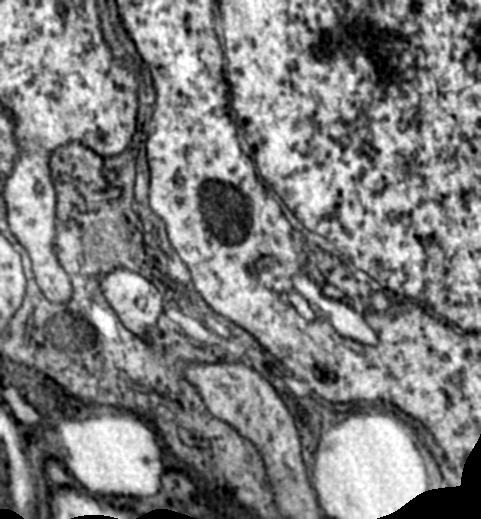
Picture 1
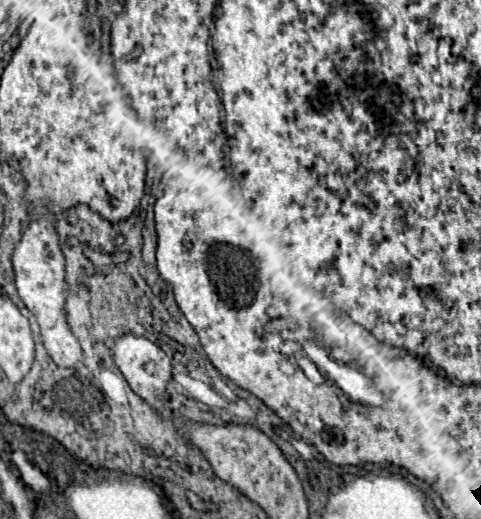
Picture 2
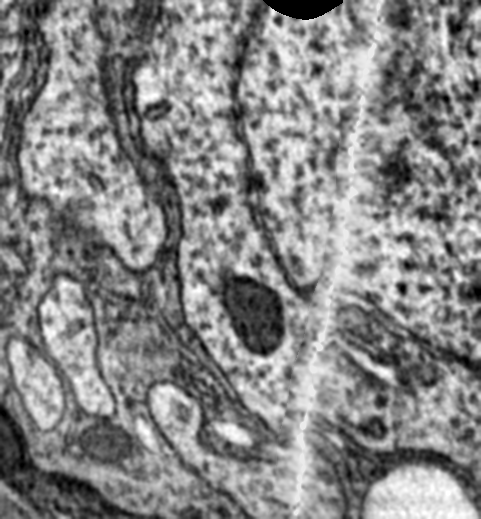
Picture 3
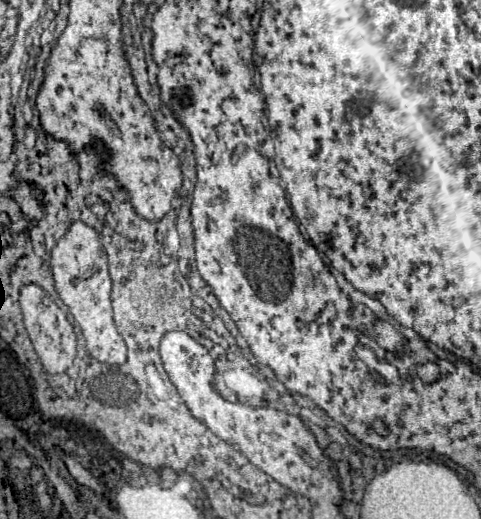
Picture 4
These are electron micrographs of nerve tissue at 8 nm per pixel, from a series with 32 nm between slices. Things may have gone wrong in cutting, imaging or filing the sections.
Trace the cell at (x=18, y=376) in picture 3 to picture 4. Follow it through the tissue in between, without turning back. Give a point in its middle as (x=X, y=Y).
(x=54, y=342)

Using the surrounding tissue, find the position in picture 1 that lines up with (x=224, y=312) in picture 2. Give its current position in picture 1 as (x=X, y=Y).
(x=217, y=248)

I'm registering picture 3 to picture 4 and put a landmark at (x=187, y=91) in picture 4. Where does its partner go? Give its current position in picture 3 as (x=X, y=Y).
(x=169, y=143)

